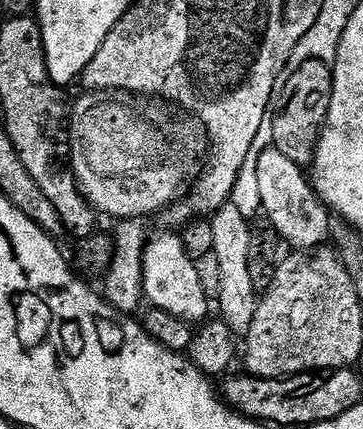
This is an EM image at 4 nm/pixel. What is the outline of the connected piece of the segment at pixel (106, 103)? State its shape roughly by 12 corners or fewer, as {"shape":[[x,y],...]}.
{"shape":[[93,90],[70,110],[89,206],[138,220],[202,173],[163,101]]}

